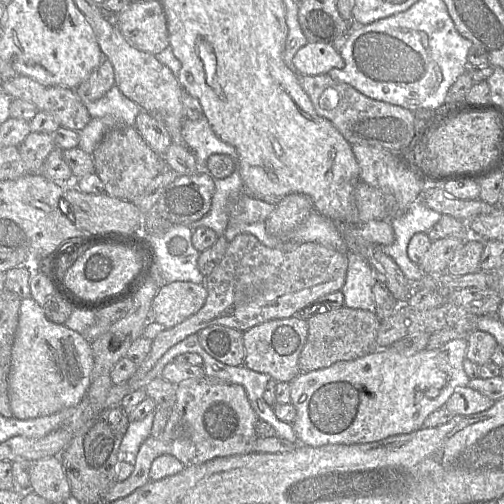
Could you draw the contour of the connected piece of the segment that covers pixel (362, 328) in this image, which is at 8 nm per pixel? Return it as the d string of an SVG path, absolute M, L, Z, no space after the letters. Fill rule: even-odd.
M346 306L317 313L307 319L308 335L299 355L301 373L327 368L339 361L350 361L375 351L381 320L374 312Z

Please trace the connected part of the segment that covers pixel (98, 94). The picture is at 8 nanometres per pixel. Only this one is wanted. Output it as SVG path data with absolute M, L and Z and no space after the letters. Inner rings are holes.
M107 58L75 90L84 105L102 98L115 85L114 69Z

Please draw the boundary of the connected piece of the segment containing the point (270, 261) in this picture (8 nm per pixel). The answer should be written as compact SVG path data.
M251 234L236 236L228 242L225 255L216 268L204 277L207 298L202 308L152 340L150 353L138 365L131 380L142 379L171 347L206 327L223 325L245 332L269 320L292 317L316 299L341 291L347 268L346 253L319 243L283 243L283 247L270 248Z

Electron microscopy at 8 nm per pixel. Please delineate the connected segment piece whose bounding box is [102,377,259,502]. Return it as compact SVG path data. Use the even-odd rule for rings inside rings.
M187 379L176 386L176 403L166 426L158 437L149 436L141 445L133 472L124 481L116 481L102 502L126 497L148 481L152 462L163 454L176 457L184 467L201 464L218 457L254 452L258 439L255 426L259 420L243 386L203 379Z

